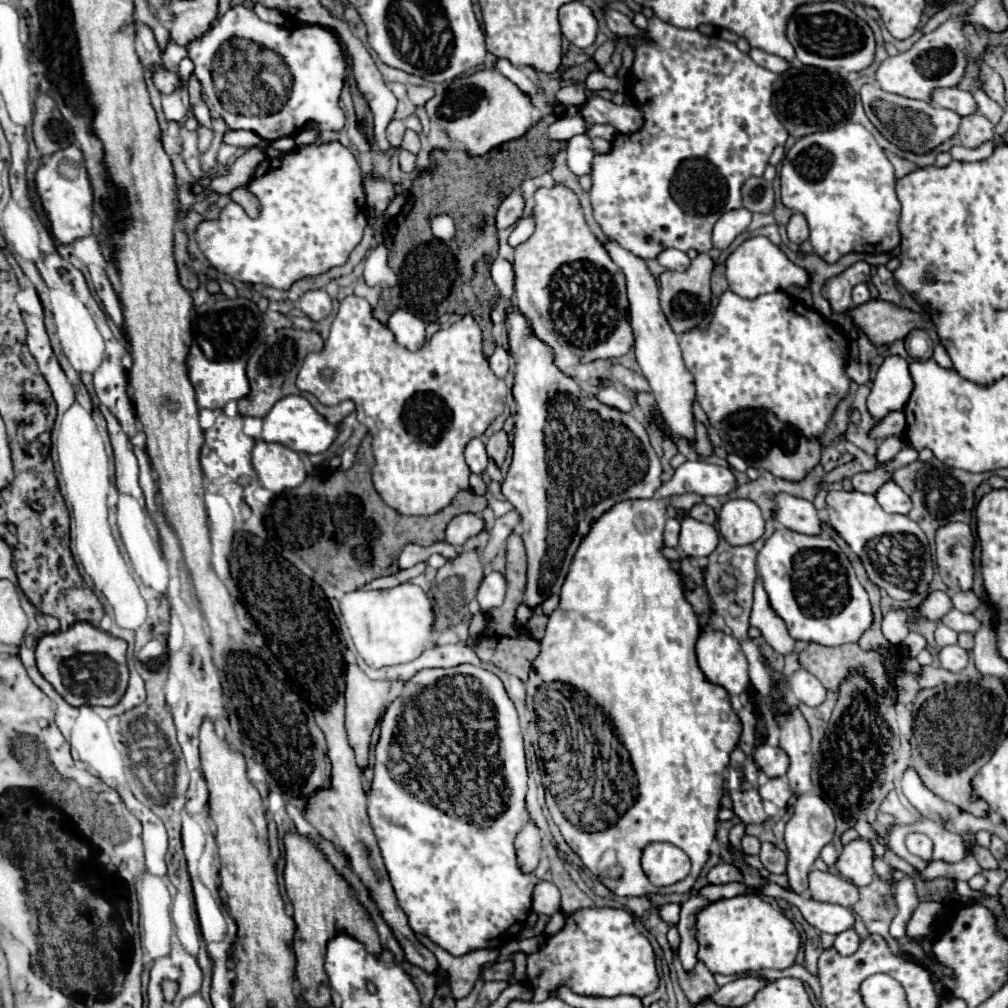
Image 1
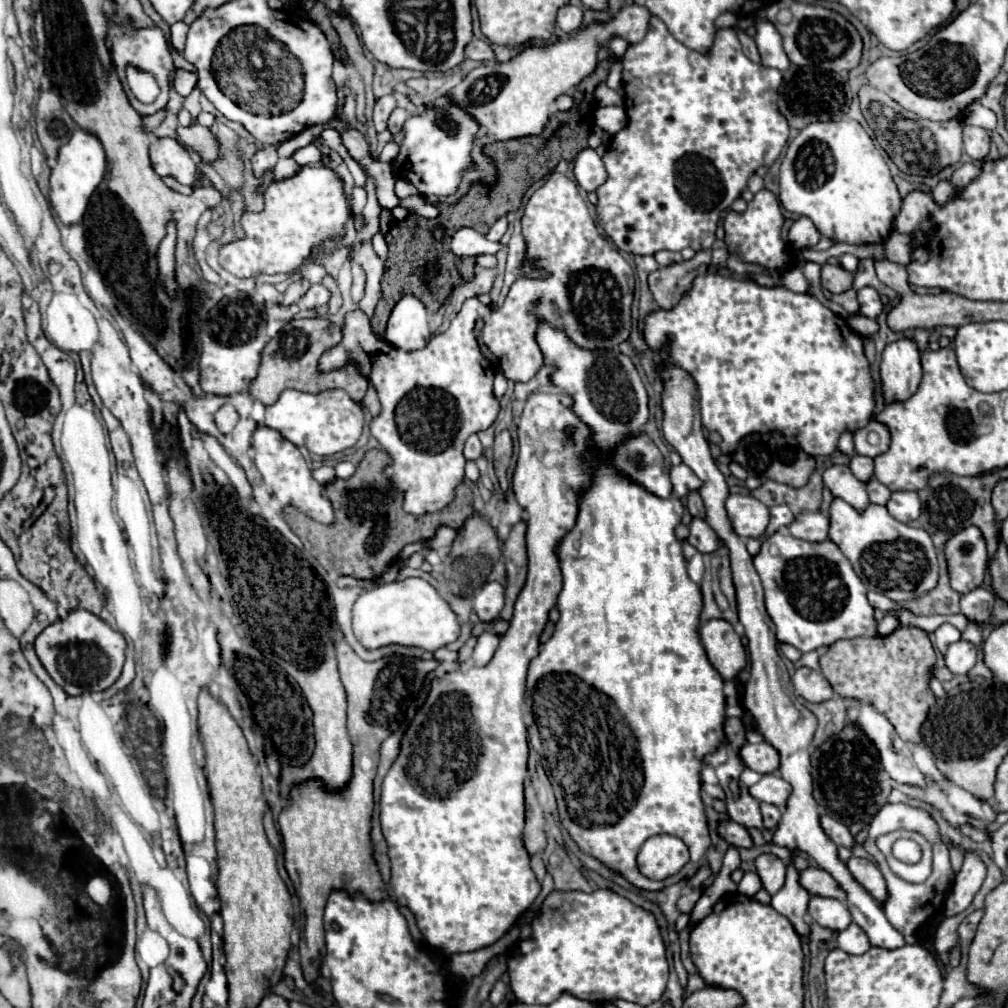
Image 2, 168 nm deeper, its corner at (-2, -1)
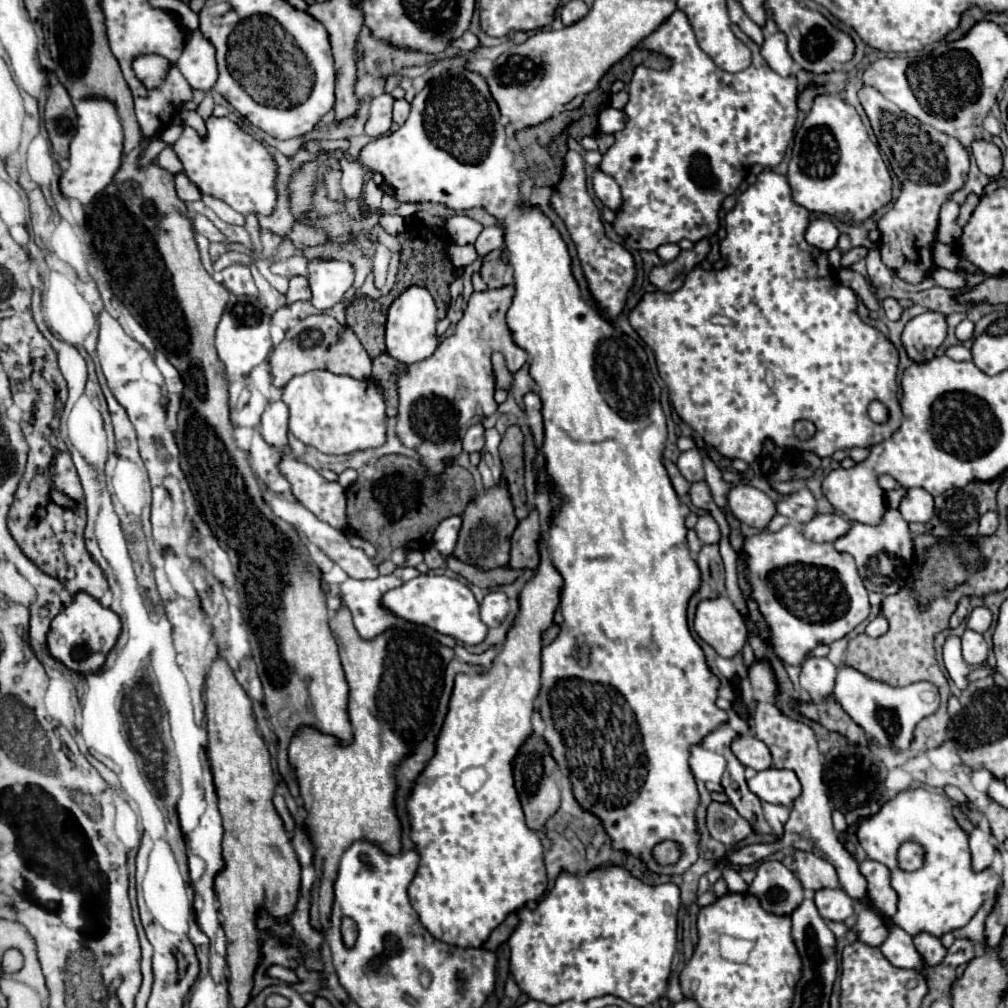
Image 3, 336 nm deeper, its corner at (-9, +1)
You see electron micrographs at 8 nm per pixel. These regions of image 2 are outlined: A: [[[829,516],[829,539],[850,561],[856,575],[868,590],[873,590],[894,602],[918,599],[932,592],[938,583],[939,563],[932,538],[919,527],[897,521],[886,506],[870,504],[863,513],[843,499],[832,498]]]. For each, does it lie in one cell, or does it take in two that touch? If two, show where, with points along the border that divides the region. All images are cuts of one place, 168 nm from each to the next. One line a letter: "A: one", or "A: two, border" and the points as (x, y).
A: one

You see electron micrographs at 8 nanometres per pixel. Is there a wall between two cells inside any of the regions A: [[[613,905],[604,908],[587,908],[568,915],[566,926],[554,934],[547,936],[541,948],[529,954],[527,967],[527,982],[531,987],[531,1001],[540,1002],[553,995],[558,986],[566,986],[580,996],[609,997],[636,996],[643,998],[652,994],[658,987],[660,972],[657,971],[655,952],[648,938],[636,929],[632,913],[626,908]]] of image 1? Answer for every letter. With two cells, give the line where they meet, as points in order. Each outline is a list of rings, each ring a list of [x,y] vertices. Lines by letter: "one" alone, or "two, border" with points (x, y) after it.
A: one

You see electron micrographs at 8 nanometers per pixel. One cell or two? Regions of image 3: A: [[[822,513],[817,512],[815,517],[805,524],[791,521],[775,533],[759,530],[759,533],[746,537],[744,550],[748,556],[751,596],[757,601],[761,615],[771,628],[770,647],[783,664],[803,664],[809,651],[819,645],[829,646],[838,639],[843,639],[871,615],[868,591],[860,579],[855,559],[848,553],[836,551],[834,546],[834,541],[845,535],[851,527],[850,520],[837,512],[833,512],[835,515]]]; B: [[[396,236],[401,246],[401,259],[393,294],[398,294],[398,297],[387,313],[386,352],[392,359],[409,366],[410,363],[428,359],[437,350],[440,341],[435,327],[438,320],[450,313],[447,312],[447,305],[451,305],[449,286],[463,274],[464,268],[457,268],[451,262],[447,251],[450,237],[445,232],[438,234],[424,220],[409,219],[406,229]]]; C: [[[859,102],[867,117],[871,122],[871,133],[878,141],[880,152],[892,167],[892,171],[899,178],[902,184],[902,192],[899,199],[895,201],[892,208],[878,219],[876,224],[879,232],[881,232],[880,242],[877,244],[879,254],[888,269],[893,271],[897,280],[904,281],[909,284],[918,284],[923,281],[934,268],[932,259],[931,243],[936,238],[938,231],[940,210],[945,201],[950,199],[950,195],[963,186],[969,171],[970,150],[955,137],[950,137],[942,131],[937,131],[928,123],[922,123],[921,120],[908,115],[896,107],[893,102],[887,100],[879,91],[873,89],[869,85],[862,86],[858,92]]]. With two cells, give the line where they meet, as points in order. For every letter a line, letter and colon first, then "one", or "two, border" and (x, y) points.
A: two, border (802, 524), (802, 534), (806, 538), (813, 541), (833, 542)
B: two, border (398, 294), (409, 286), (422, 286), (435, 303), (438, 319)
C: one

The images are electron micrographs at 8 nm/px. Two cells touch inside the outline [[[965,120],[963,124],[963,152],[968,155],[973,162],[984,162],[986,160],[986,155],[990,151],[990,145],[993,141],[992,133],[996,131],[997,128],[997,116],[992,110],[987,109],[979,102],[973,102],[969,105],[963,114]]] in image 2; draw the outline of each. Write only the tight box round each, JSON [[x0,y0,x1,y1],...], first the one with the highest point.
[[963,102,997,133],[963,124,993,162]]

